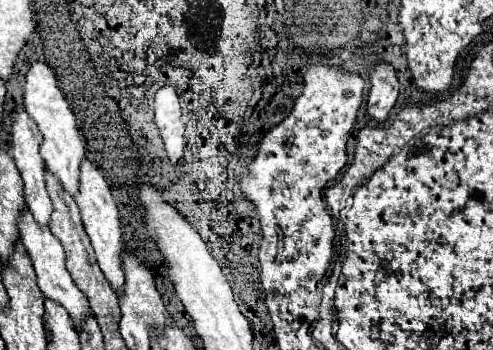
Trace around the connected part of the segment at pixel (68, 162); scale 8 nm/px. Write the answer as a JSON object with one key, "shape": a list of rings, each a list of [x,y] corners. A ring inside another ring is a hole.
{"shape":[[[43,62],[31,64],[31,68],[27,72],[25,110],[37,122],[37,126],[39,126],[39,130],[43,134],[41,156],[43,156],[43,160],[47,164],[47,170],[61,182],[65,192],[69,192],[71,196],[77,196],[81,162],[85,158],[85,146],[83,146],[81,136],[77,132],[75,116],[73,116],[63,92],[57,88],[57,80],[53,76],[53,70],[47,64],[43,64]]]}

